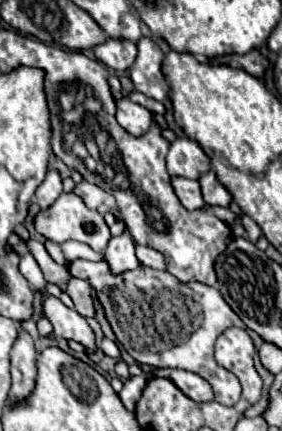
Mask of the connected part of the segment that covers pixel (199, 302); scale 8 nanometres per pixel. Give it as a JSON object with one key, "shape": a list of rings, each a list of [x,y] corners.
{"shape":[[[75,259],[69,265],[73,277],[85,279],[97,291],[105,315],[123,343],[127,353],[135,357],[141,365],[151,365],[155,369],[185,369],[207,379],[215,391],[215,401],[221,405],[237,403],[241,395],[241,385],[235,375],[213,359],[213,347],[217,335],[229,327],[243,327],[245,323],[231,311],[221,293],[215,287],[199,282],[181,283],[167,271],[135,269],[121,275],[111,275],[105,261],[93,263],[85,259]]]}

